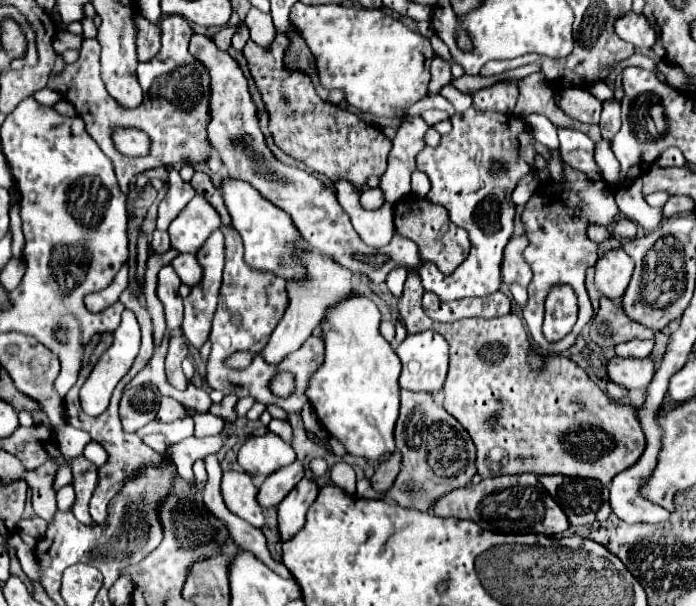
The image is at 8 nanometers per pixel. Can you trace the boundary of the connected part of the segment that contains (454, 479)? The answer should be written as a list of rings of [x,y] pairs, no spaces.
[[[402,390],[394,440],[396,448],[402,452],[402,468],[388,492],[384,492],[384,498],[394,500],[404,508],[430,512],[438,498],[470,484],[472,476],[476,474],[476,448],[470,434],[452,414],[438,406],[430,394]]]

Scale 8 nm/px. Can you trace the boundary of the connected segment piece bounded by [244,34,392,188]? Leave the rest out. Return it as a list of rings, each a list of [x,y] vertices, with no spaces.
[[[278,34],[270,50],[260,48],[252,40],[248,40],[244,46],[250,74],[257,88],[262,90],[264,104],[270,112],[270,132],[274,142],[286,154],[306,164],[306,168],[320,172],[330,180],[352,180],[358,188],[364,188],[370,176],[382,176],[386,172],[386,158],[392,148],[392,140],[388,140],[380,128],[366,124],[356,114],[344,112],[342,108],[324,102],[316,94],[308,74],[286,70],[282,62],[286,46],[286,34]]]

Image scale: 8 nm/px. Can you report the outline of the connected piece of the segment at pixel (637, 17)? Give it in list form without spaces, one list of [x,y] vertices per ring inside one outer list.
[[[626,12],[616,20],[616,34],[636,48],[652,48],[656,44],[656,30],[644,14]]]

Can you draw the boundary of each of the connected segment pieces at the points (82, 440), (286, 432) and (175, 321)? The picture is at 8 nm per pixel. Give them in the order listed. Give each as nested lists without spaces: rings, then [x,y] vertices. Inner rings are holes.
[[[64,426],[56,432],[56,440],[60,444],[60,450],[62,454],[66,456],[66,460],[72,460],[76,456],[82,454],[84,446],[92,440],[90,434],[86,434],[84,430],[78,430],[74,426]]]
[[[272,418],[272,422],[268,424],[268,428],[272,430],[272,432],[278,432],[284,440],[288,440],[288,442],[292,442],[292,428],[290,428],[290,424],[286,422],[286,420],[280,420],[280,418]]]
[[[164,266],[158,272],[158,298],[164,306],[166,324],[170,330],[178,330],[182,322],[182,298],[178,294],[180,278],[172,266]]]

